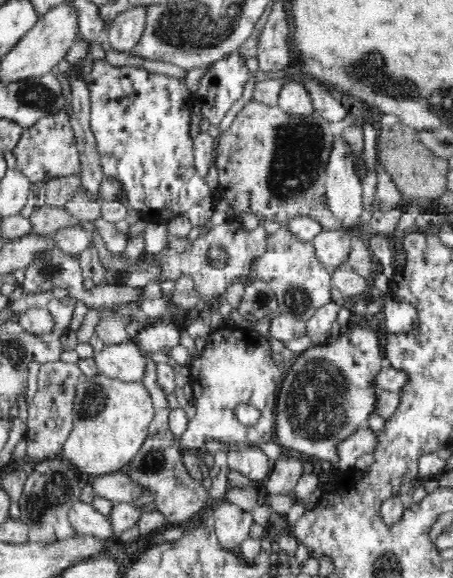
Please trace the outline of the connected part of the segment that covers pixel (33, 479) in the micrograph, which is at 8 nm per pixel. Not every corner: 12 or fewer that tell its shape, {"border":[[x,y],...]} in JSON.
{"border":[[62,453],[36,462],[18,500],[29,541],[76,534],[84,478]]}

